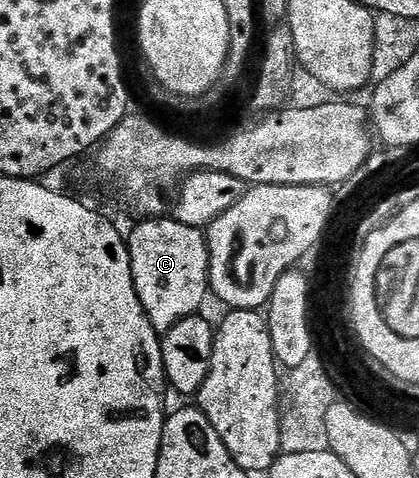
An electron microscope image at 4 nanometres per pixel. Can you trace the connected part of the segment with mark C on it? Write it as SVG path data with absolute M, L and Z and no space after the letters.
M171 216L140 219L127 234L130 271L138 299L156 332L163 335L182 319L197 314L209 294L209 249L201 229L186 227Z

